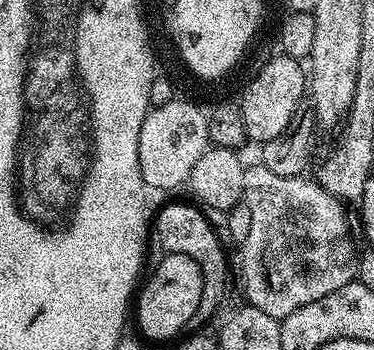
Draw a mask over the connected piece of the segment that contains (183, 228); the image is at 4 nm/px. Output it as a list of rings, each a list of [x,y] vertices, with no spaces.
[[[170,202],[158,214],[154,222],[154,230],[158,233],[158,242],[167,254],[183,254],[192,256],[196,264],[200,264],[200,272],[204,280],[204,294],[200,296],[200,308],[196,308],[196,316],[192,316],[189,329],[201,331],[202,326],[218,310],[218,297],[226,290],[226,254],[227,247],[222,246],[217,232],[210,223],[209,217],[197,205],[189,206],[186,202]]]

